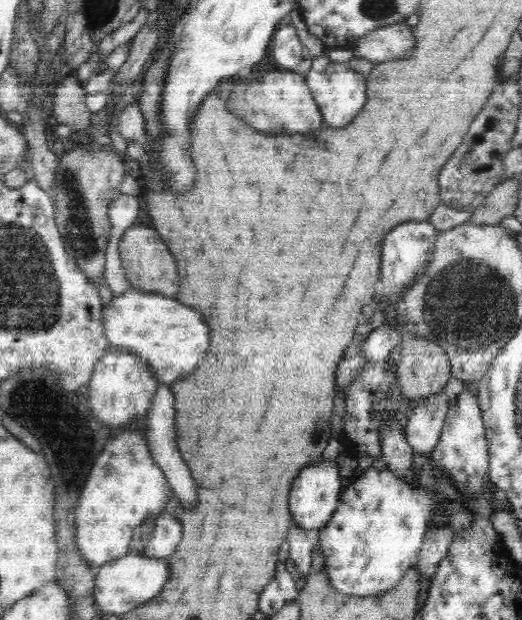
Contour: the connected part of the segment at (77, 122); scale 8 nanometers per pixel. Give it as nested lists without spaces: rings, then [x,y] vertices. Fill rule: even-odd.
[[[75,74],[63,78],[53,95],[54,119],[59,124],[68,125],[74,132],[88,128],[92,112],[86,107],[86,96],[87,92]]]

